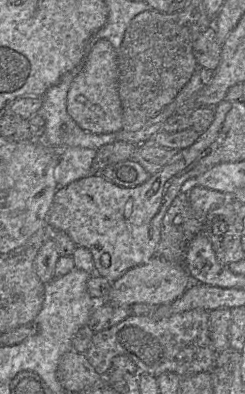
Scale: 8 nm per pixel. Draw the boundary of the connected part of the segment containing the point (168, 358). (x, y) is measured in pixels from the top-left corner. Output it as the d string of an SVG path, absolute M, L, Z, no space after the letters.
M201 309L163 319L131 315L109 329L94 333L85 355L101 376L109 373L115 357L125 355L135 363L139 373L158 377L172 372L182 378L201 372L211 373L218 356L209 335L209 312Z

